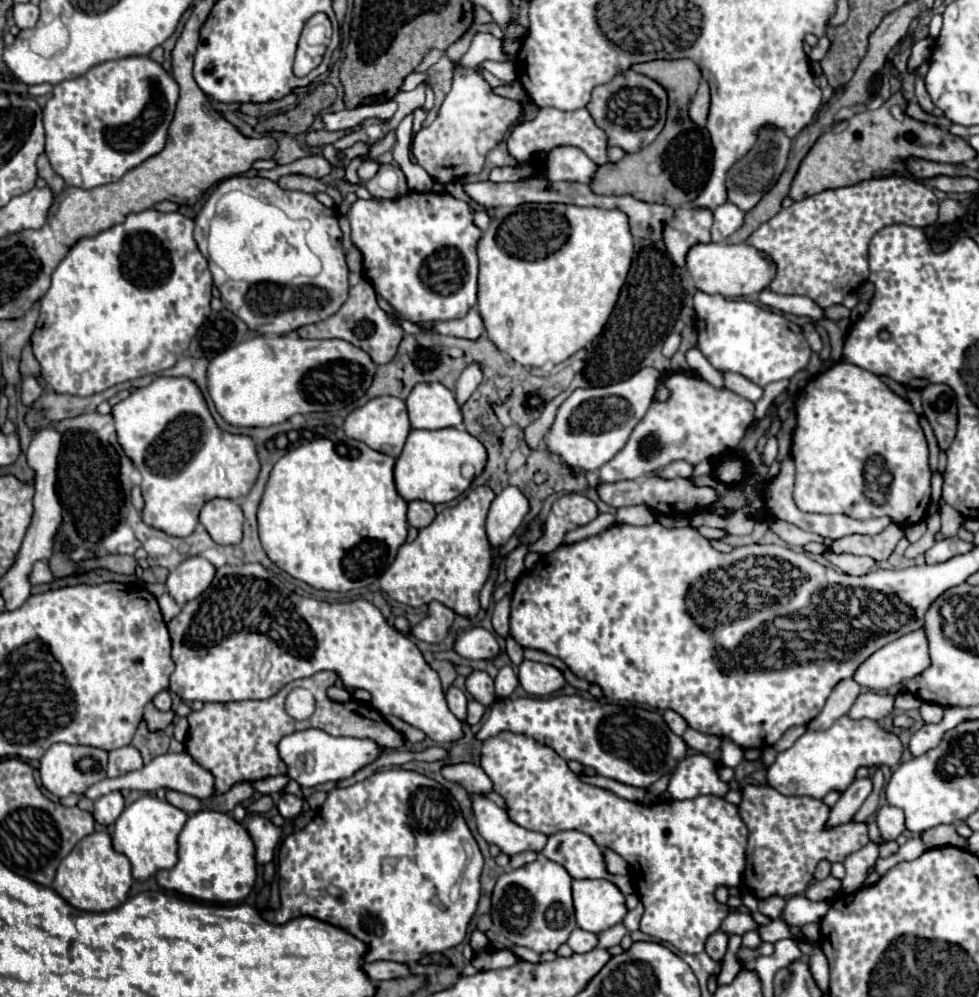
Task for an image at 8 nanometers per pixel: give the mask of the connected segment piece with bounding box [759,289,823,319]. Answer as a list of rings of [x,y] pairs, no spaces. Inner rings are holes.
[[[763,289],[759,293],[759,301],[763,305],[779,309],[783,313],[805,315],[811,319],[823,319],[823,309],[819,305],[815,305],[809,297],[803,297],[803,295],[779,295],[779,293],[773,293],[771,289]]]

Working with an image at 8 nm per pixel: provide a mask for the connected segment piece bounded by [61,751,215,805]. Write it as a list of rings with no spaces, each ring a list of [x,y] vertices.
[[[187,751],[165,753],[165,755],[155,757],[151,763],[147,763],[139,771],[127,773],[123,777],[117,777],[117,779],[103,779],[103,781],[91,785],[81,795],[71,795],[71,797],[61,799],[61,803],[63,805],[77,805],[83,797],[89,797],[95,801],[101,795],[107,795],[111,791],[123,791],[123,789],[139,789],[139,791],[147,791],[147,793],[155,793],[157,789],[173,789],[173,791],[179,791],[179,793],[185,793],[185,795],[191,795],[197,799],[209,799],[215,795],[215,777],[211,777],[211,773],[207,773],[207,769],[203,769],[197,761],[193,761]]]

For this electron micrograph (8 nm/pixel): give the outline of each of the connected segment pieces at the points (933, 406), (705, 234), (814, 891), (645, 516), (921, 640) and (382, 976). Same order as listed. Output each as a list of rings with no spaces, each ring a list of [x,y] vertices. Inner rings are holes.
[[[929,385],[923,389],[923,411],[931,423],[939,447],[947,449],[957,433],[957,401],[949,385]]]
[[[677,207],[675,217],[663,225],[663,241],[671,255],[671,259],[683,267],[685,255],[695,243],[711,241],[711,225],[713,213],[711,209],[695,209],[695,207]]]
[[[825,877],[821,881],[813,881],[807,891],[805,891],[805,897],[809,901],[831,901],[837,897],[837,891],[841,889],[841,881],[835,879],[835,877]]]
[[[647,505],[621,507],[617,509],[617,521],[627,525],[651,525],[657,519],[657,513]]]
[[[917,629],[917,631],[911,631],[891,643],[887,643],[885,647],[877,649],[871,657],[867,657],[859,669],[855,671],[853,679],[863,685],[863,687],[869,687],[873,691],[897,691],[901,687],[901,681],[913,677],[913,675],[919,675],[921,671],[925,671],[929,667],[929,653],[927,653],[927,637],[925,637],[925,631],[923,629]]]
[[[395,961],[363,963],[361,969],[371,981],[385,981],[385,979],[397,979],[397,977],[407,977],[409,975],[409,967],[403,965],[403,963],[395,963]]]

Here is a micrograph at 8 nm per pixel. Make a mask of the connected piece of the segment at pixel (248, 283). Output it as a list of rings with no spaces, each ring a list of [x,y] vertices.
[[[229,177],[213,189],[195,217],[195,241],[209,259],[223,307],[243,319],[251,331],[289,335],[303,325],[331,317],[347,299],[349,269],[341,247],[337,211],[321,205],[311,193],[284,190],[276,182],[261,177]]]

